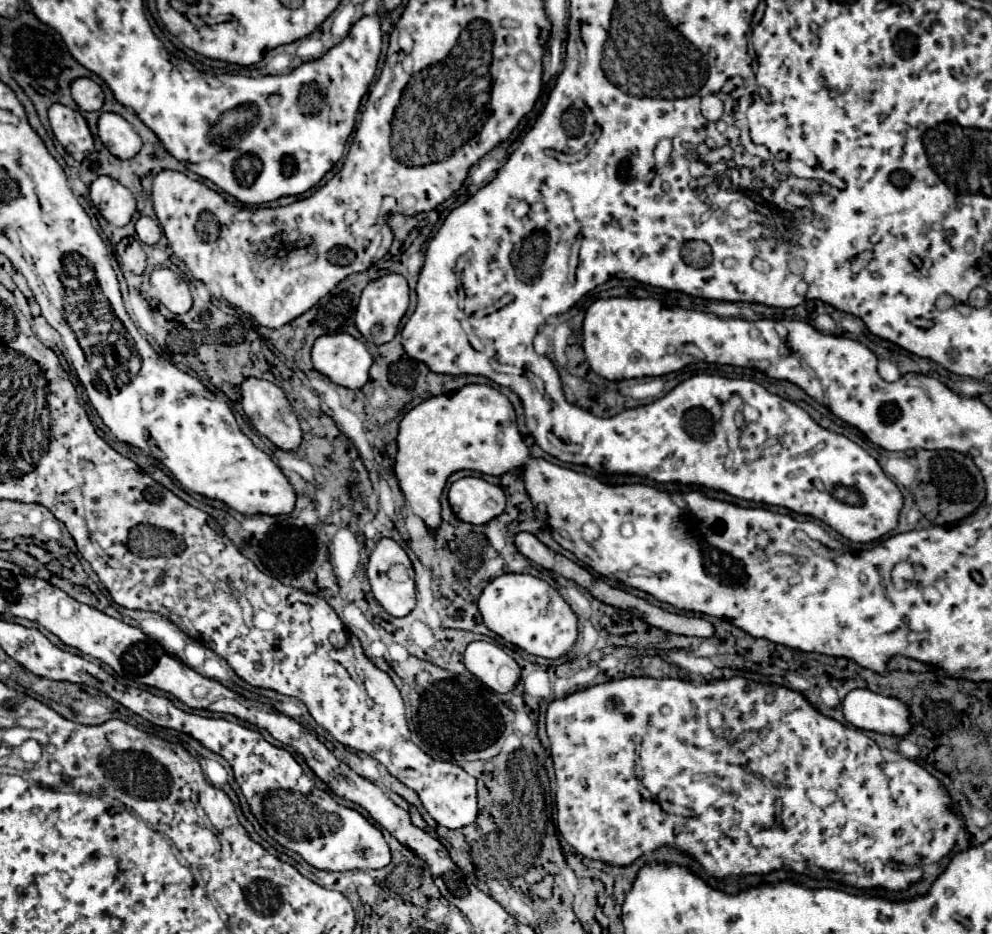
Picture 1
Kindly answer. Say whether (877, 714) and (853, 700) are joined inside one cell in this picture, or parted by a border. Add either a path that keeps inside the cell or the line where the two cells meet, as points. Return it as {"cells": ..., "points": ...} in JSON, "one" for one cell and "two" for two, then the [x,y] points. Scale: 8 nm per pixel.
{"cells":"one","points":[[865,707]]}

